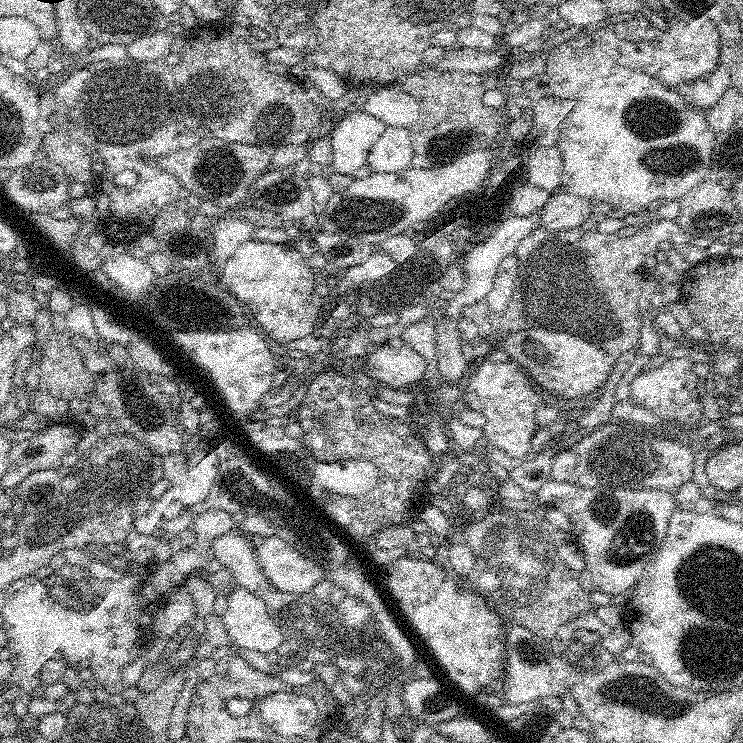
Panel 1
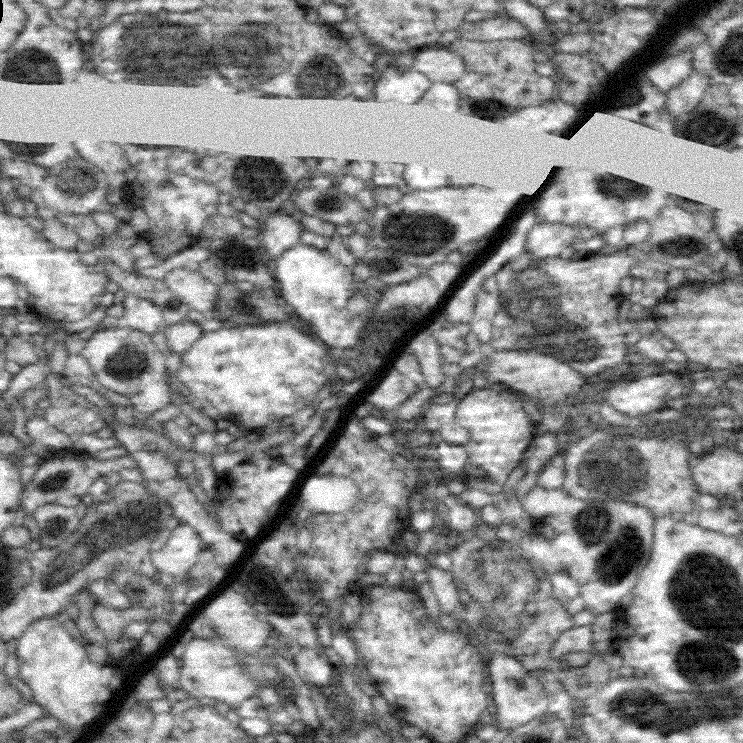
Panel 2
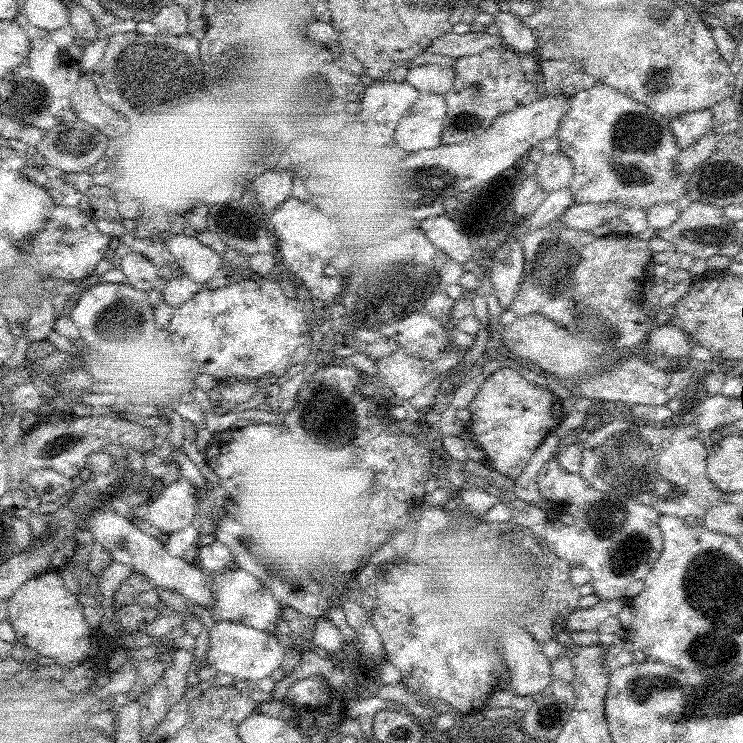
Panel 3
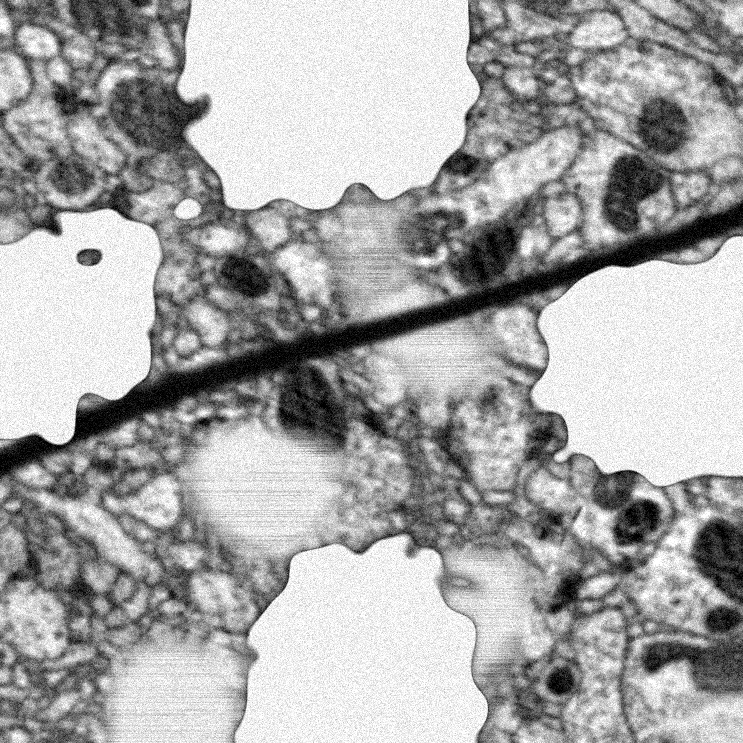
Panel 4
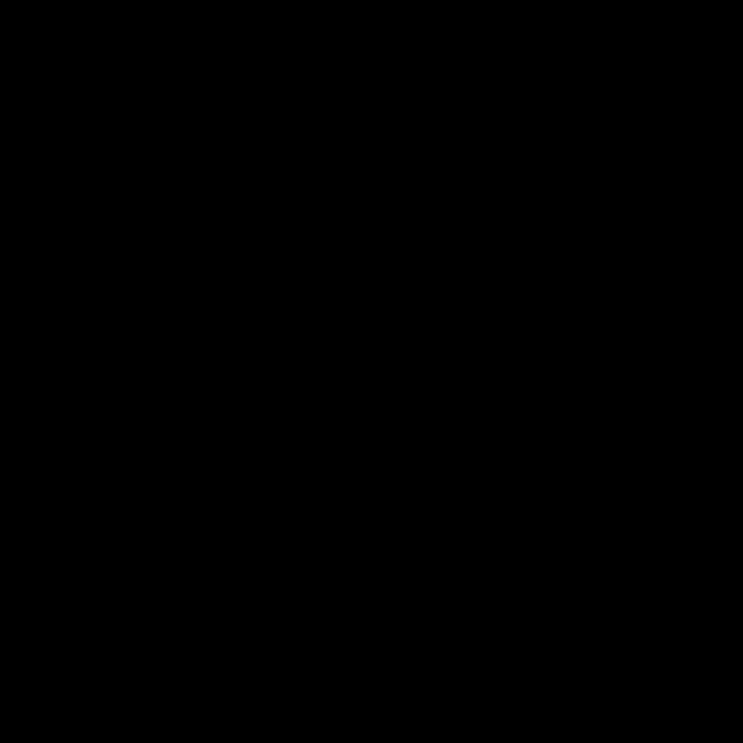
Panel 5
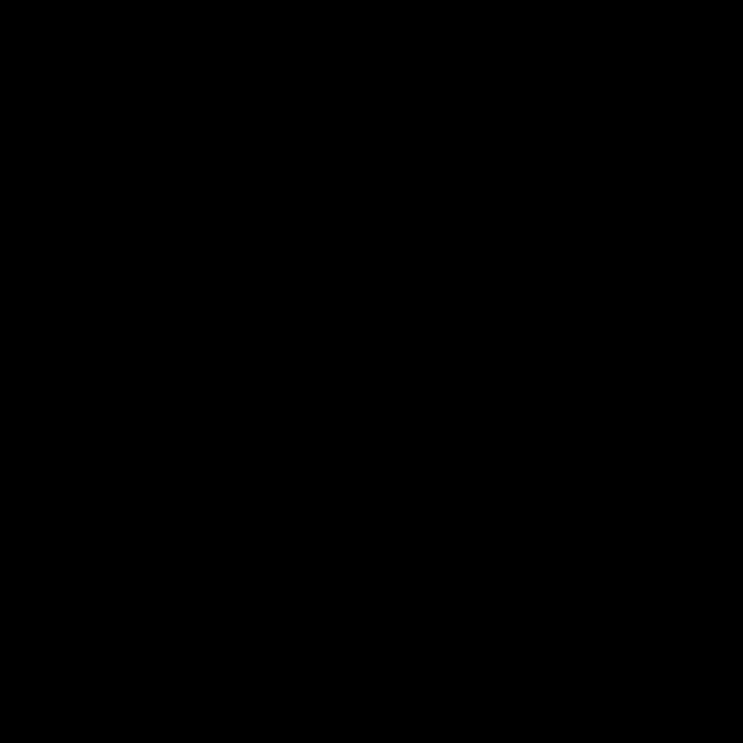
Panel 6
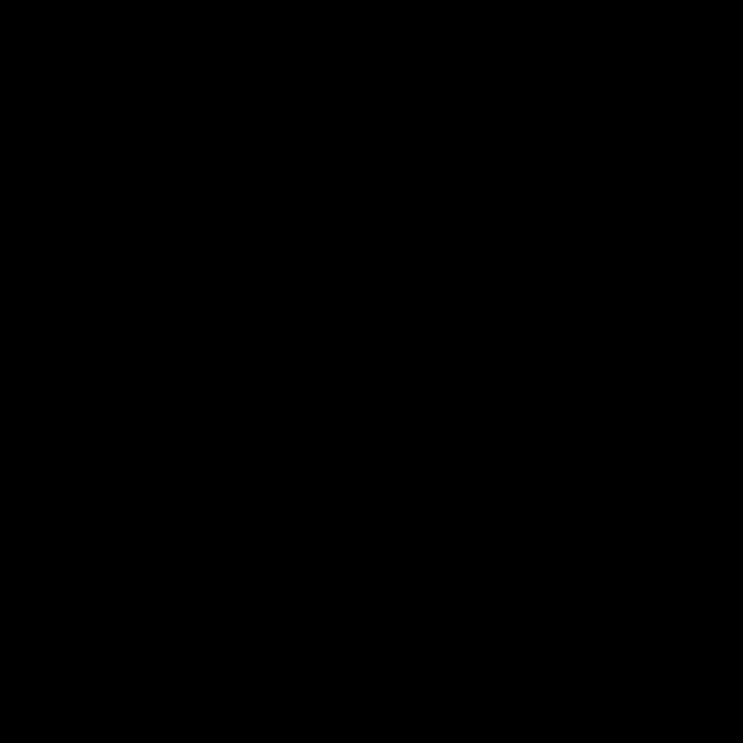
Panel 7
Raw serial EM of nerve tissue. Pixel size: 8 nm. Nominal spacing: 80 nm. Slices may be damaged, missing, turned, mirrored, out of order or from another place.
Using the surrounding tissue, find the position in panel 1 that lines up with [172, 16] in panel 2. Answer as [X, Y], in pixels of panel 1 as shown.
[136, 65]

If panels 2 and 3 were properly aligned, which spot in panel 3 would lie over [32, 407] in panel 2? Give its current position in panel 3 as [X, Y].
[25, 371]

